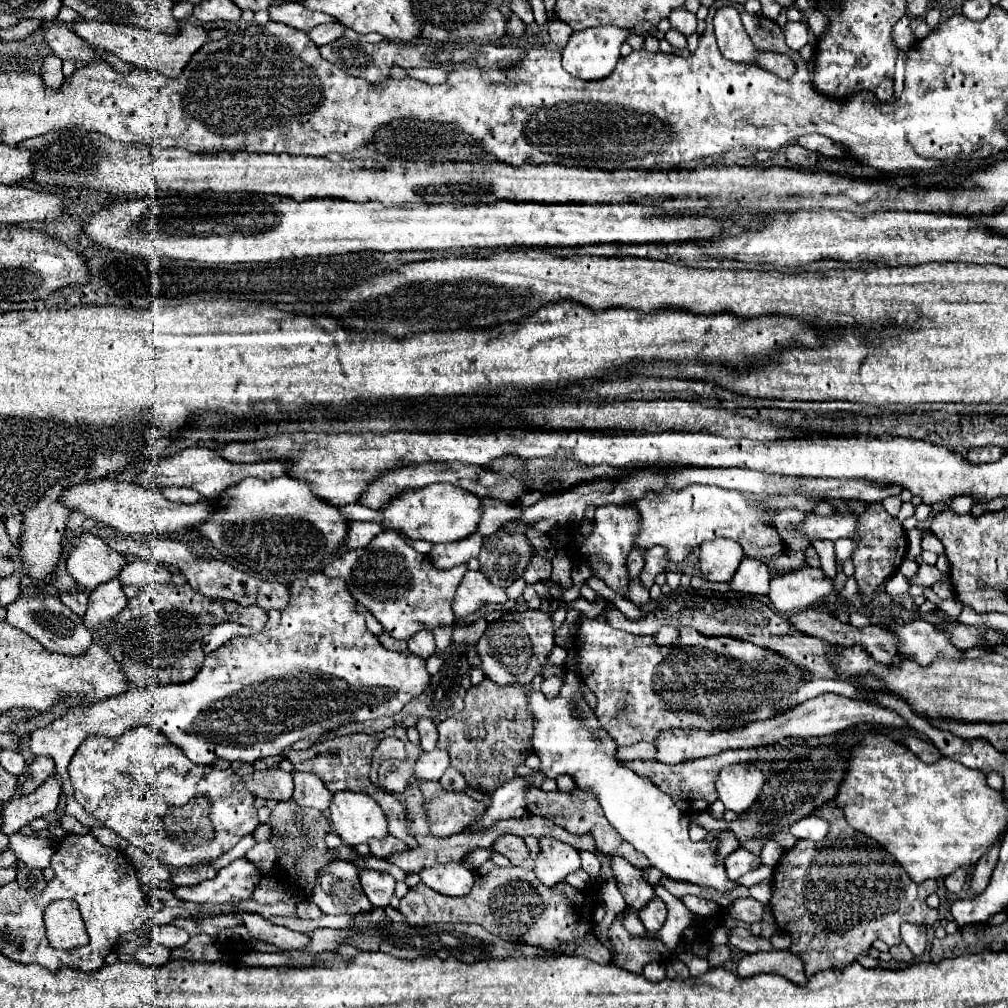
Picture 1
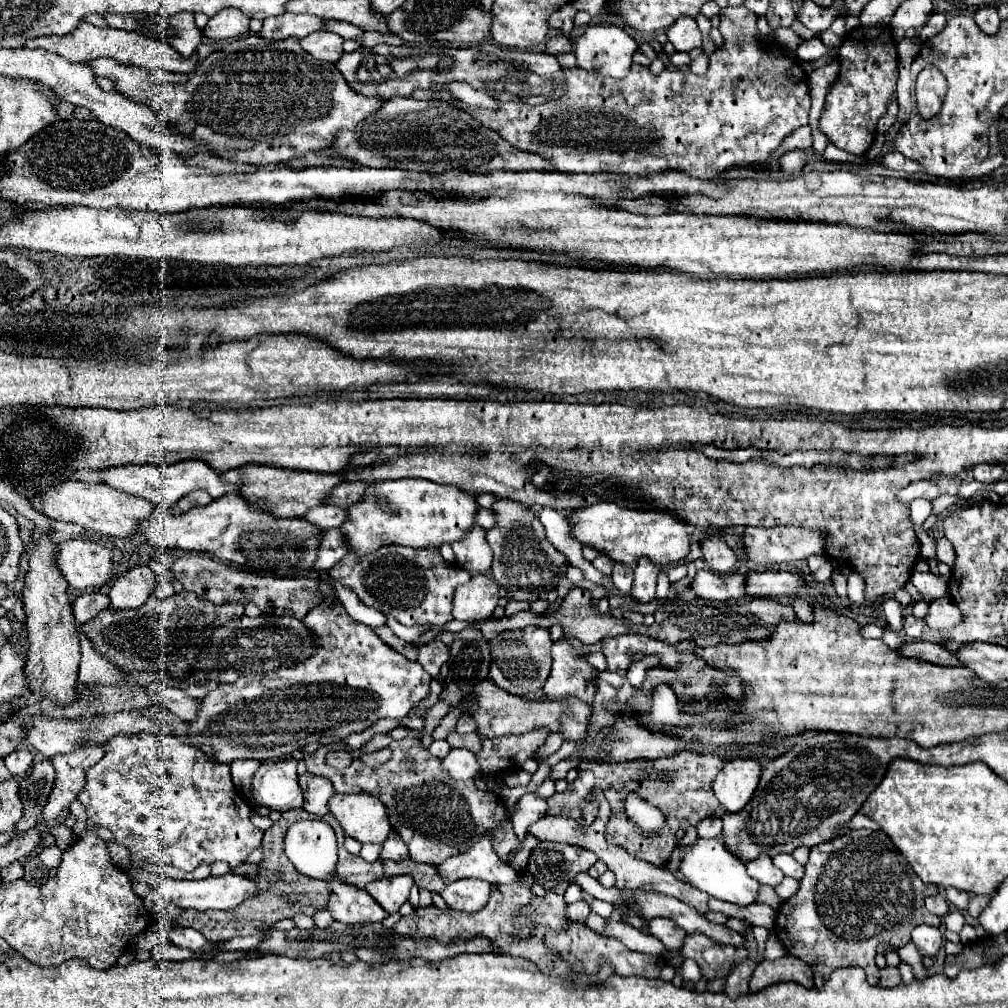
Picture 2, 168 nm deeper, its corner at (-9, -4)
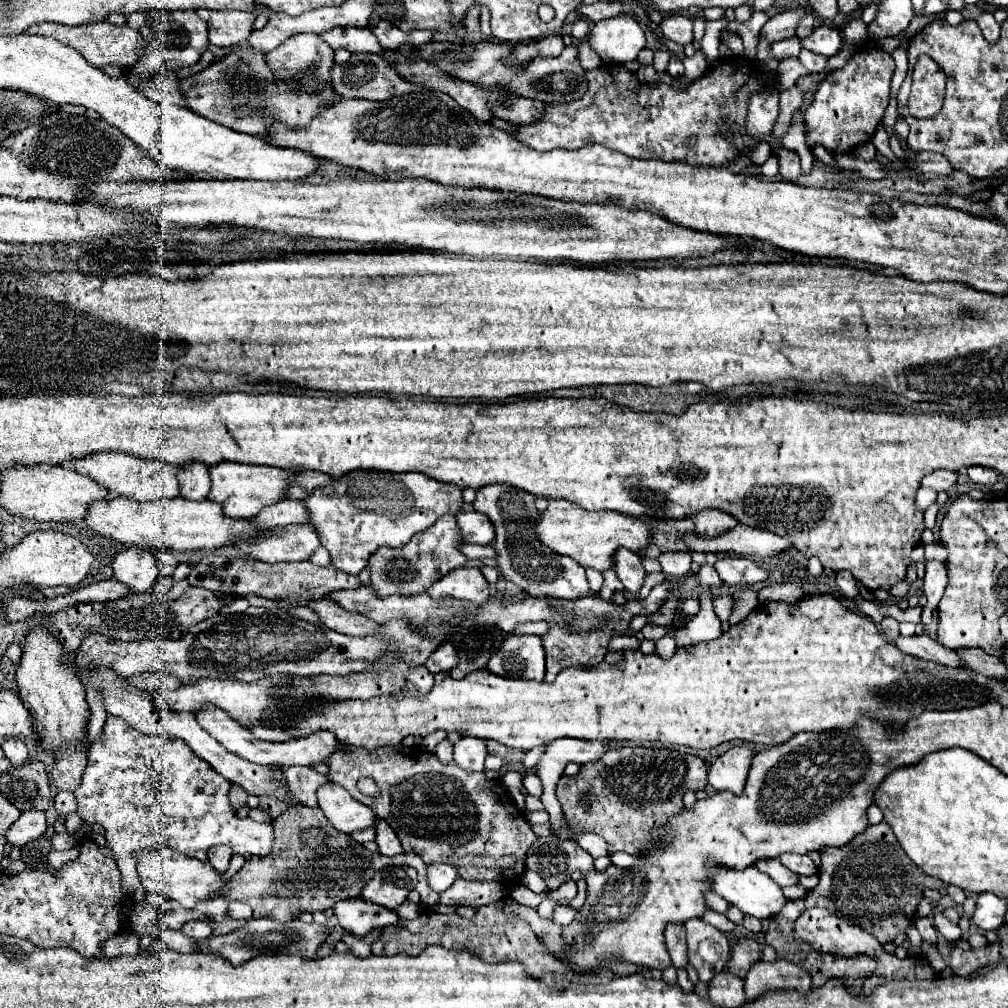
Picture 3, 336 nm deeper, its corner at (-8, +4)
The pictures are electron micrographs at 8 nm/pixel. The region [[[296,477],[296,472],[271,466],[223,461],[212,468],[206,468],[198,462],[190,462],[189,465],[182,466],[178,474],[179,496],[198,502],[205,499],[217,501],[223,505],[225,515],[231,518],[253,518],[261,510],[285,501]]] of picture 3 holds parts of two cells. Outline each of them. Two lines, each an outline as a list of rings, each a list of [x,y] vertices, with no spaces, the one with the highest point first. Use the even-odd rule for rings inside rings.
[[[223,461],[221,464],[213,465],[209,468],[209,476],[211,488],[209,490],[208,499],[217,501],[223,505],[225,515],[231,518],[253,518],[261,510],[266,510],[270,506],[275,505],[288,498],[289,487],[296,481],[296,472],[278,469],[277,467],[232,463]]]
[[[190,462],[189,465],[182,466],[178,474],[178,481],[179,496],[198,502],[208,499],[211,483],[209,468],[206,468],[205,465]]]

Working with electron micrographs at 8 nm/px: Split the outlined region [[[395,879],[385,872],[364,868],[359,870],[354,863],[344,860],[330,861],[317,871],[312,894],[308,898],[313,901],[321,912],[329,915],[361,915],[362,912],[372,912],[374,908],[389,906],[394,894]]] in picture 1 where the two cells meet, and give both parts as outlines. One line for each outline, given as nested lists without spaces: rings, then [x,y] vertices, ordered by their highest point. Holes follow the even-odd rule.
[[[333,860],[317,871],[308,898],[329,915],[361,915],[374,909],[363,892],[359,869],[350,861]]]
[[[364,868],[359,870],[359,880],[365,896],[373,908],[389,906],[389,901],[394,894],[395,879],[385,872]]]

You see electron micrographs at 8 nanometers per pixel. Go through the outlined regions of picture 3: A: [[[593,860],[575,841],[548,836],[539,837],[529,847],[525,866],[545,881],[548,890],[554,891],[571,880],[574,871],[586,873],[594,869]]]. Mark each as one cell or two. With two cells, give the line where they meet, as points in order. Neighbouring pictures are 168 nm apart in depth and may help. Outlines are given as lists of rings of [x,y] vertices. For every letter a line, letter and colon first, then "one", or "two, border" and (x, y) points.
A: one

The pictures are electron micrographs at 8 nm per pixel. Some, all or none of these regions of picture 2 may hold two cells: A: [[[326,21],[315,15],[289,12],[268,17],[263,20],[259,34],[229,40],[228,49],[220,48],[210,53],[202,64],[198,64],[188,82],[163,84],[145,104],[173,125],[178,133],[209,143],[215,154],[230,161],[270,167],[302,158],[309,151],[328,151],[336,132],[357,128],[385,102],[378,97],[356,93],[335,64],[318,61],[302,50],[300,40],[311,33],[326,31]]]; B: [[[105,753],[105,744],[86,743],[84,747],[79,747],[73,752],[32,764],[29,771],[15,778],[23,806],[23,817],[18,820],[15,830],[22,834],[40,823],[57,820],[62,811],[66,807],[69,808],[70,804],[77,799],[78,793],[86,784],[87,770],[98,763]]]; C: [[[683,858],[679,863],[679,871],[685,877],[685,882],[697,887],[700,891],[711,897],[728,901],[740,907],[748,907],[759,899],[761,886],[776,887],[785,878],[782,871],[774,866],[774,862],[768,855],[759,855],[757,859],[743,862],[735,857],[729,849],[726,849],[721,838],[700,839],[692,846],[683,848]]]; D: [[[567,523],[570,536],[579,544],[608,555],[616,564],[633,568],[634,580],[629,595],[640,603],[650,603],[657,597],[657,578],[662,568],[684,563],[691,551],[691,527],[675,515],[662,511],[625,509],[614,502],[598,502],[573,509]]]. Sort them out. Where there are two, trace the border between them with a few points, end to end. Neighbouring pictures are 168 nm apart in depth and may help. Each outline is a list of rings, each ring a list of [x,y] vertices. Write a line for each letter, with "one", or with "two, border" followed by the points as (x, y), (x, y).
A: two, border (258, 35), (269, 40), (278, 40), (286, 37), (294, 37), (299, 40)
B: two, border (49, 759), (53, 767), (54, 780), (41, 811), (41, 822)
C: two, border (745, 863), (747, 872), (761, 885)
D: two, border (663, 567), (645, 556), (641, 556), (636, 561), (634, 568)

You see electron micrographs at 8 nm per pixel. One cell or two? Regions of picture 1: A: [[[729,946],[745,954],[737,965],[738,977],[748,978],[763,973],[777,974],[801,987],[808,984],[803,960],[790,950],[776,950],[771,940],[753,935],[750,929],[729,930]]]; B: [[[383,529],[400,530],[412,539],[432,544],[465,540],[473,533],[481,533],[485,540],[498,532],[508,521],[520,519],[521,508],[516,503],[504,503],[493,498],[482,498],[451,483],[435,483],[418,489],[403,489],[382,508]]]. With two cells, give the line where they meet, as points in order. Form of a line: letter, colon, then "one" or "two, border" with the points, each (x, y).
A: two, border (775, 950), (761, 950), (746, 954)
B: two, border (484, 498), (482, 500), (482, 514), (477, 525), (478, 531)

